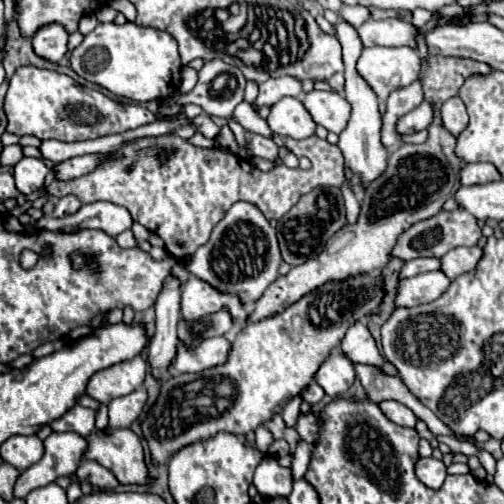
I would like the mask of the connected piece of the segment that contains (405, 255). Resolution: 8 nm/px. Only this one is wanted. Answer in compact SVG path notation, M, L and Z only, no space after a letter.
M458 208L458 210L452 210L452 212L442 210L440 214L436 214L428 220L422 220L418 224L414 224L412 228L408 228L398 238L396 248L392 250L392 256L402 258L402 260L414 260L414 258L420 258L420 256L442 258L452 248L476 246L478 240L480 240L480 234L482 234L482 228L478 226L478 220L470 212L464 212L464 208Z

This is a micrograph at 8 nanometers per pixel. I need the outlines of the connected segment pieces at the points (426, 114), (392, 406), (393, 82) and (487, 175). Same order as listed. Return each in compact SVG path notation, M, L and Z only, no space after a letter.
M422 102L418 108L408 112L396 122L396 134L416 134L420 130L426 130L434 120L434 108L428 102Z
M384 400L384 402L380 402L378 406L380 406L380 410L382 410L392 422L396 422L396 424L400 424L400 426L410 426L410 428L414 428L414 424L416 424L416 420L418 420L408 406L404 406L404 404L396 402L396 400Z
M372 46L362 50L356 68L376 96L386 100L390 92L418 80L420 56L412 46Z
M466 164L462 168L462 186L474 184L488 184L494 180L502 180L500 172L496 172L494 164Z

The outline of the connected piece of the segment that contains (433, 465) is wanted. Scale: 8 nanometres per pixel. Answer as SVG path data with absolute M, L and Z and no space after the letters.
M420 458L416 462L416 476L424 486L428 486L432 490L440 490L448 472L446 472L444 462L440 462L436 458Z

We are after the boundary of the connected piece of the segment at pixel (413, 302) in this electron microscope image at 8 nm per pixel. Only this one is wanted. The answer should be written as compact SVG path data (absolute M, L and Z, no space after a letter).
M440 270L406 278L400 282L400 294L396 298L396 306L410 308L438 300L448 290L448 284L450 284L448 276L444 276L444 272Z

